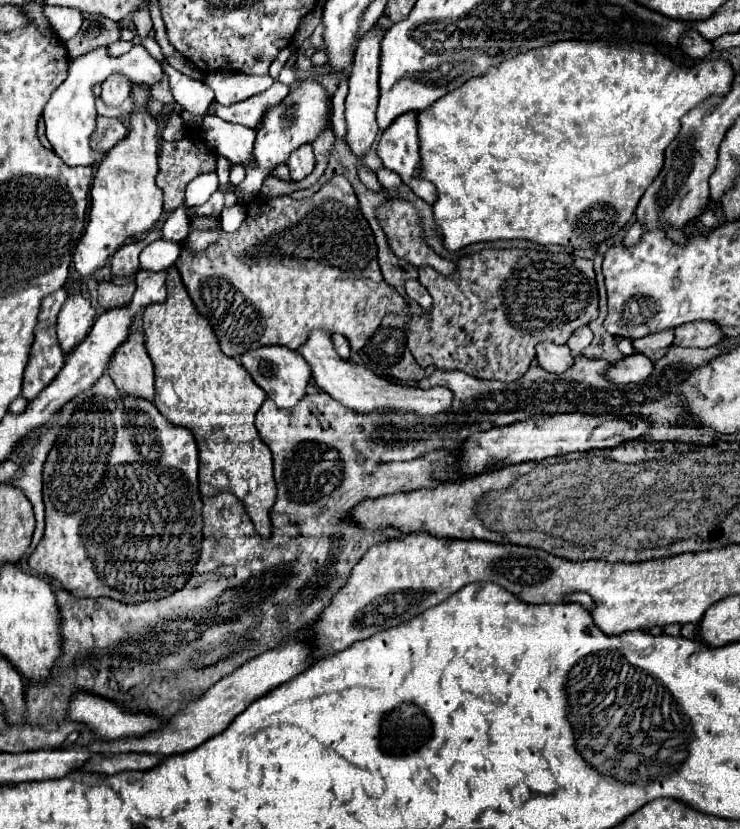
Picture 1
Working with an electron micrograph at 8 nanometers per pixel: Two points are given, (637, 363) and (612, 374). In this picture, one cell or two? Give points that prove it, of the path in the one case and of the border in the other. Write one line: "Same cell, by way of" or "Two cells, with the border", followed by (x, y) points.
Same cell, by way of (623, 375)

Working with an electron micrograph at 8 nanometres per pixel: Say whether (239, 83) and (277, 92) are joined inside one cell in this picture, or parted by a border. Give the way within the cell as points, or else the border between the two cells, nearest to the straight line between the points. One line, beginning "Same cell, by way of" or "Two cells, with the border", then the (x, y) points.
Two cells, with the border (214, 101), (219, 102), (223, 106), (230, 106), (268, 90), (274, 81)

